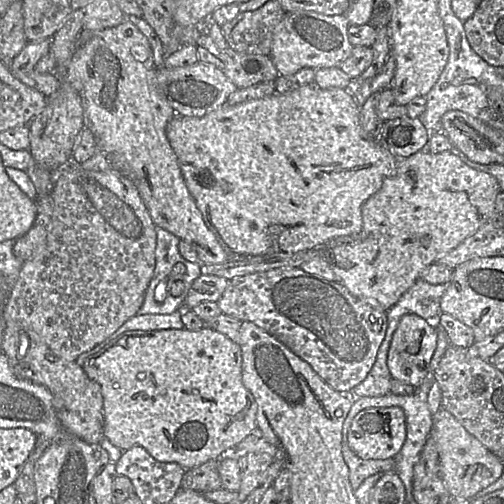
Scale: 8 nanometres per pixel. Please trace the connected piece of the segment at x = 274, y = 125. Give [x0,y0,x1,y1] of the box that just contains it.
[166,83,399,258]

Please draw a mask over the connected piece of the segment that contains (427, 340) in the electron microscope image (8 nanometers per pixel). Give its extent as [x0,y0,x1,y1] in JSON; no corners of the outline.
[387,314,438,387]

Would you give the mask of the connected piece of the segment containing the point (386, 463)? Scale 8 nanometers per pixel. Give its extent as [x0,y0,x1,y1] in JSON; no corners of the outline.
[342,437,395,490]

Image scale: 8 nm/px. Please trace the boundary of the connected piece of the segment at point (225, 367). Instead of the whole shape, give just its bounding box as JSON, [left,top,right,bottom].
[94,327,257,469]

